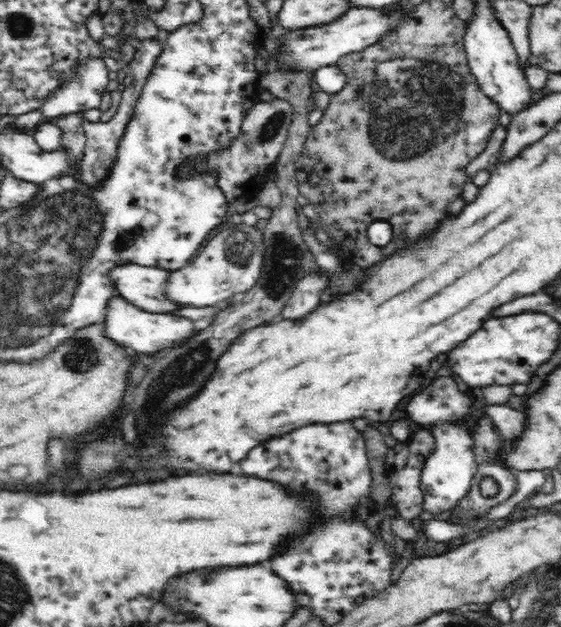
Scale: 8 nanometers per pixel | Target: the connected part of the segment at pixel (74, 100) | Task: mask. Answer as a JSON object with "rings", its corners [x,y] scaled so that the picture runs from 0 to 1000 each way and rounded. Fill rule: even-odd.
{"rings":[[[176,104],[155,110],[155,116],[148,116],[148,129],[141,129],[141,136],[119,136],[119,142],[112,142],[112,148],[102,148],[91,161],[84,161],[71,172],[78,195],[98,193],[114,183],[148,180],[162,171],[173,171],[176,155],[166,152],[169,129],[173,129],[173,145],[176,145],[176,129],[191,132],[191,113]]]}

